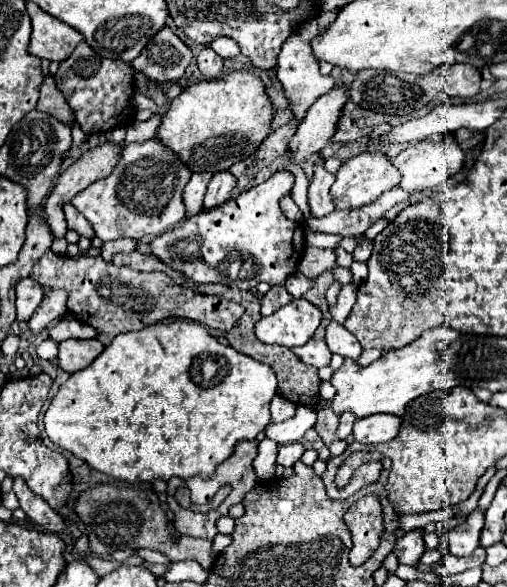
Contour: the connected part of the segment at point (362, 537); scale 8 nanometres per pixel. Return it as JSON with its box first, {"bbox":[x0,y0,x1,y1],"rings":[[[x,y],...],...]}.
{"bbox":[344,495,382,567],"rings":[[[366,495],[356,501],[344,515],[346,525],[352,535],[350,563],[358,567],[368,559],[368,553],[374,553],[382,535],[382,507],[376,495]]]}

